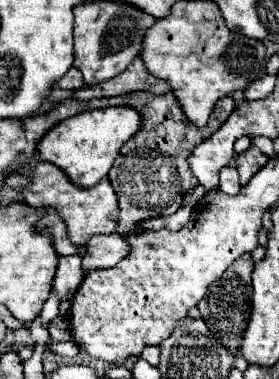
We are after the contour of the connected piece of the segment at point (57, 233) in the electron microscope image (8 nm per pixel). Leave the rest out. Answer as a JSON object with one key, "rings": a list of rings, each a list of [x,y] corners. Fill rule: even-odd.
{"rings":[[[54,209],[38,221],[36,229],[38,231],[47,230],[50,233],[53,246],[59,255],[85,255],[86,247],[77,247],[71,243],[66,225]]]}

